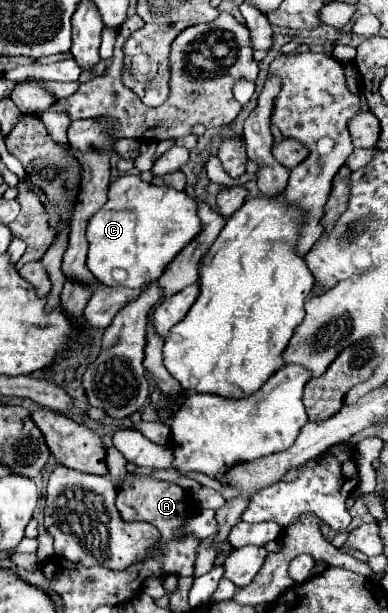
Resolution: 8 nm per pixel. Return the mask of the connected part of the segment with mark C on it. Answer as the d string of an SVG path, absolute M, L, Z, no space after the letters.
M125 175L111 183L109 203L105 203L89 221L87 267L103 285L137 289L157 281L171 259L175 259L201 229L197 201L185 191L157 187L139 177Z

